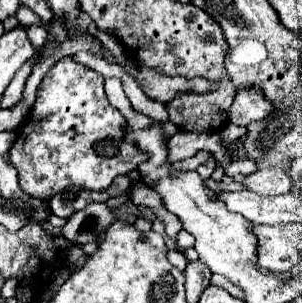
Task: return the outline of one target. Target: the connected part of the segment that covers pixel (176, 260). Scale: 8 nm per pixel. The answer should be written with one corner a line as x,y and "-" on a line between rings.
174,249
168,251
167,259
173,266
177,267
182,272
185,270
188,263
185,255
179,252
179,250

